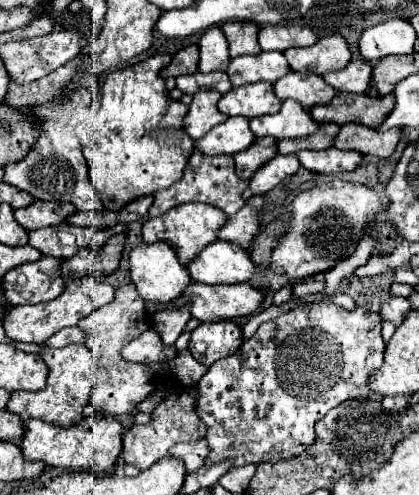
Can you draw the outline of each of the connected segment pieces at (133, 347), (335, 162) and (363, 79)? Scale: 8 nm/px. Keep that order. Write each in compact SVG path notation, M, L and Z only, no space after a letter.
M147 329L129 345L123 347L123 357L135 363L167 363L173 357L177 357L177 349L175 345L165 347L159 333Z
M329 147L323 151L299 151L299 161L305 169L323 175L335 175L341 171L355 171L363 155L357 151L341 151L337 147Z
M351 59L345 69L329 71L323 79L333 85L337 91L341 89L369 89L373 77L373 65L365 59Z

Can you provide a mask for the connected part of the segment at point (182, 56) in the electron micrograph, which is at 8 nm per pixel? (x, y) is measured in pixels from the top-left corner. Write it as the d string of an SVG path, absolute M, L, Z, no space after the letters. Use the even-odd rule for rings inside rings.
M189 45L183 47L181 51L177 51L169 63L169 67L165 67L161 71L161 77L179 77L179 75L191 75L197 71L197 63L199 63L199 49L197 45Z

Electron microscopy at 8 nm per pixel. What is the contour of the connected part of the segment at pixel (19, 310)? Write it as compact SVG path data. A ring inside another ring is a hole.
M81 277L81 279L71 279L65 287L65 291L51 303L37 303L37 305L19 305L11 307L9 315L5 317L5 335L11 341L23 341L23 343L45 343L53 333L57 333L63 327L73 327L77 325L83 317L91 315L99 307L107 305L113 301L115 289L107 283L99 283L93 277Z

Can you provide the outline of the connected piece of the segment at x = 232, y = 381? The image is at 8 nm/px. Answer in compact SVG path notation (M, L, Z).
M321 301L321 303L307 303L307 305L301 305L269 323L263 323L255 335L251 339L247 339L237 351L233 357L225 357L225 359L219 359L215 361L209 371L201 377L199 381L199 399L197 399L197 407L195 407L195 413L197 417L207 425L207 441L209 441L209 447L211 447L211 455L207 457L205 465L213 465L213 463L221 463L225 459L231 459L237 465L247 465L247 463L277 463L277 461L287 461L299 453L303 453L313 441L315 441L315 421L321 419L323 415L327 415L327 411L331 411L333 407L341 405L343 401L347 399L367 399L369 395L369 385L367 385L367 379L369 379L369 373L373 373L375 369L379 369L383 365L383 353L385 353L385 341L381 337L381 317L377 313L369 313L365 311L363 307L357 307L353 311L347 311L343 307L337 307L335 303L331 301Z

